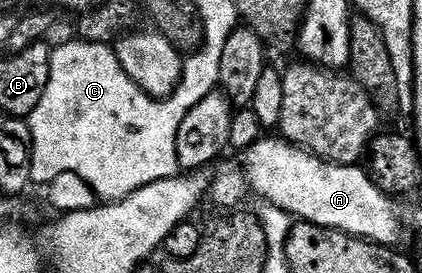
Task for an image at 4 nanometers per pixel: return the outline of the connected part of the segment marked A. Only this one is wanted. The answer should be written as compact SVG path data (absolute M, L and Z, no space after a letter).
M273 135L266 136L269 137L266 141L255 142L246 151L245 163L243 162L249 188L254 194L258 193L262 197L262 202L279 207L294 219L310 221L311 224L324 229L337 229L340 233L350 233L352 237L362 237L374 245L400 246L400 241L405 237L405 221L397 210L398 202L375 187L368 172L360 164L335 165L330 161L322 161L305 149L299 149L284 139L271 136Z

